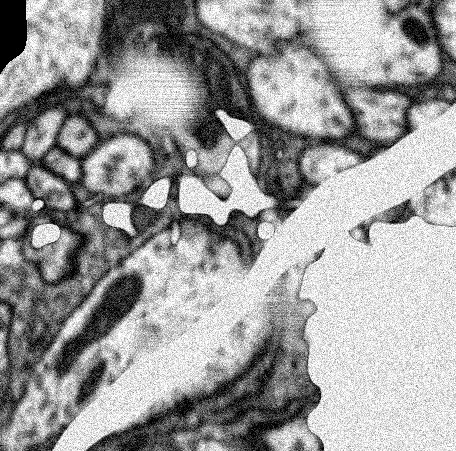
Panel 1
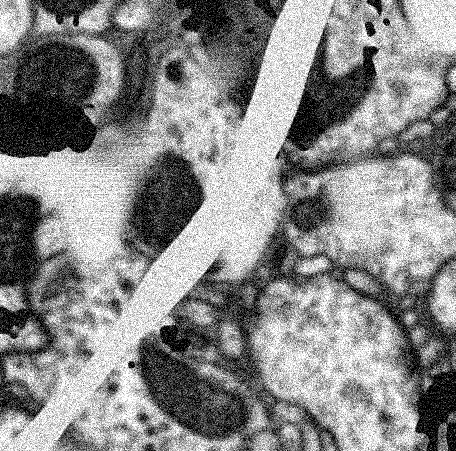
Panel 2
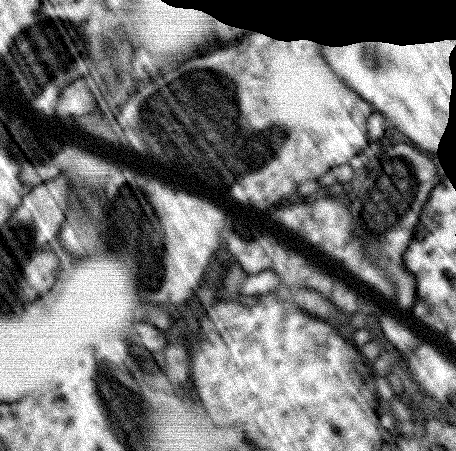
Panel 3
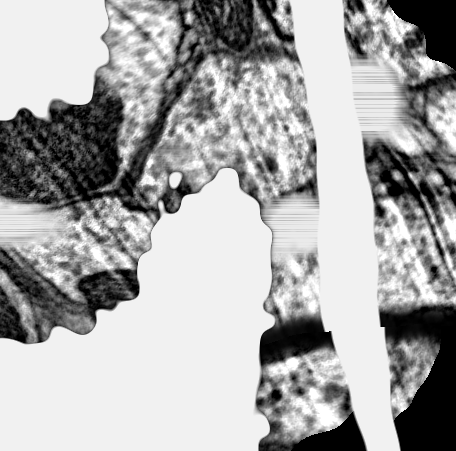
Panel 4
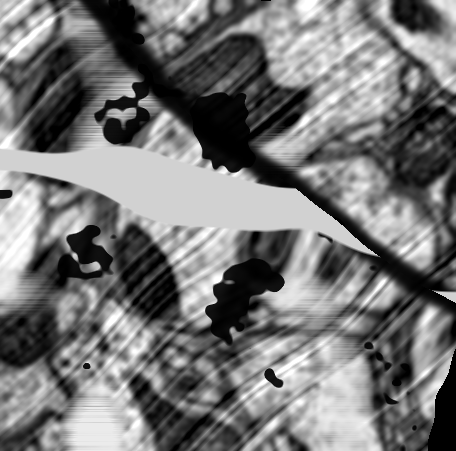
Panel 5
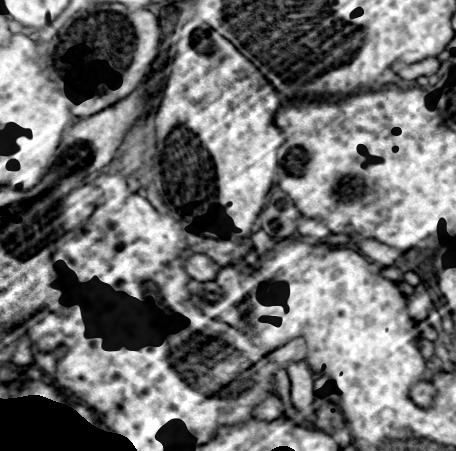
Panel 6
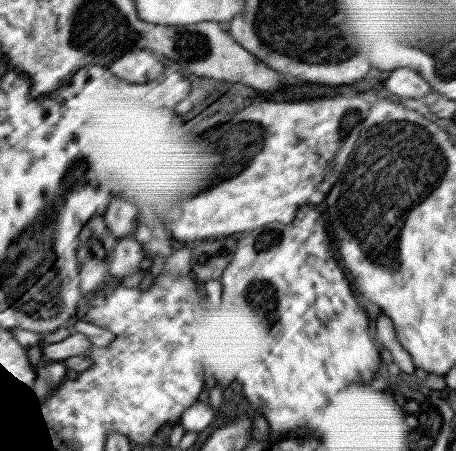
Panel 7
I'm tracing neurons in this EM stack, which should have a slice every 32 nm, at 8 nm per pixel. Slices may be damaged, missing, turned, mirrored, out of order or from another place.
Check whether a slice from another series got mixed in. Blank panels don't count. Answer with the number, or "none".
1

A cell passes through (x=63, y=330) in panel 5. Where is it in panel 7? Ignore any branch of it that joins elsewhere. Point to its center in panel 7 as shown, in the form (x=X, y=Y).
(x=136, y=67)

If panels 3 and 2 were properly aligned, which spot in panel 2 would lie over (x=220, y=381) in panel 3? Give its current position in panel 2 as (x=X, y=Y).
(x=280, y=355)

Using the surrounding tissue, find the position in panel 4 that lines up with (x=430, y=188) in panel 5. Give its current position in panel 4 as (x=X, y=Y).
(x=255, y=26)

